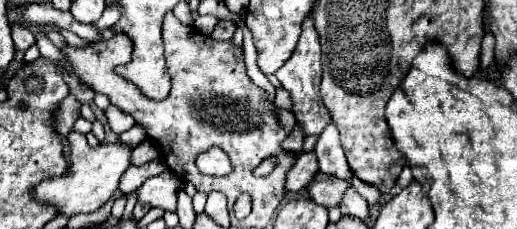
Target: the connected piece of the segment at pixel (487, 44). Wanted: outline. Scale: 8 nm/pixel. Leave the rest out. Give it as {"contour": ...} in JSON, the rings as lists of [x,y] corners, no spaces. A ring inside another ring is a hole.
{"contour":[[[490,32],[482,38],[482,50],[480,50],[480,68],[486,70],[490,64],[494,64],[494,36]]]}

